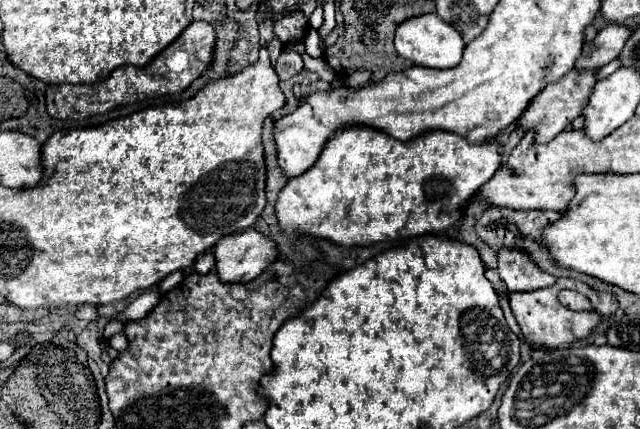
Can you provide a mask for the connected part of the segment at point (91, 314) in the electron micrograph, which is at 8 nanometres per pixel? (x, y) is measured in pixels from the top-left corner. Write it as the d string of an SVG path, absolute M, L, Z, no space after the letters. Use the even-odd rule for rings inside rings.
M83 304L83 306L77 306L77 318L79 320L87 320L87 322L93 322L93 320L97 320L99 318L99 314L97 314L97 308L95 306L91 306L91 304Z

